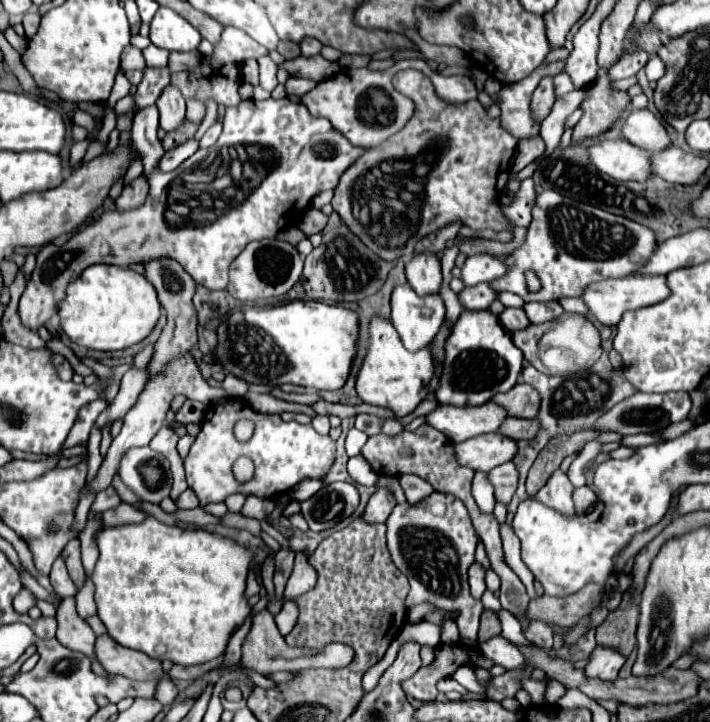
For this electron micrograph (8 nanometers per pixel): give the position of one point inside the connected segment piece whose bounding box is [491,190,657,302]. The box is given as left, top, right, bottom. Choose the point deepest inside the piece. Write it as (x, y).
(569, 245)

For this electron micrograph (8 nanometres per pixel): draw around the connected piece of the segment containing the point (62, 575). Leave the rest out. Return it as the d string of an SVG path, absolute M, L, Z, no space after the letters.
M57 558L57 560L53 562L53 568L51 568L49 578L51 578L51 586L53 586L53 590L55 590L61 598L77 596L77 592L79 592L79 590L77 590L77 586L71 582L71 578L69 578L69 574L67 574L67 568L65 568L63 558Z

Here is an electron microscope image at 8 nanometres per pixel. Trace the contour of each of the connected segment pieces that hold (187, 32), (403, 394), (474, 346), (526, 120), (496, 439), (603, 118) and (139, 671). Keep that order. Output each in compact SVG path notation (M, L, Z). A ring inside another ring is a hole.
M159 8L155 18L151 20L151 42L165 50L177 52L191 52L197 50L201 42L201 34L183 20L177 12L169 8Z
M375 316L369 326L369 354L357 376L357 394L365 404L387 408L399 420L411 414L429 394L429 382L433 378L433 358L427 348L419 352L409 352L401 346L399 334L389 320Z
M463 310L445 342L445 364L437 400L453 406L479 406L495 394L507 392L517 384L523 368L523 354L511 342L511 334L501 326L499 318L489 310Z
M549 62L539 66L531 76L523 78L521 82L503 86L501 90L501 126L505 126L507 132L511 132L517 140L527 138L531 134L531 114L529 114L529 102L531 94L545 78L547 74L557 76L559 72L565 72L565 62Z
M481 434L477 438L455 444L455 456L461 466L489 472L499 464L513 460L517 454L517 442L501 434Z
M601 68L595 80L585 88L587 96L580 105L583 115L573 130L571 144L581 144L589 138L605 134L619 120L621 104L623 112L631 106L631 96L627 92L613 90L611 84L613 80L609 78L609 68Z
M103 634L95 642L95 658L99 664L111 674L123 674L131 680L161 680L165 672L161 670L161 662L149 658L143 652L125 648L113 642L111 636Z

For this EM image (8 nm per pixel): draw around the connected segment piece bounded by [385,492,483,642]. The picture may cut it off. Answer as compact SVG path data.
M435 492L417 506L397 504L385 526L391 558L411 584L407 608L427 602L435 608L461 610L457 618L461 638L477 642L483 604L469 594L467 584L467 570L475 562L475 530L465 504L451 494Z

